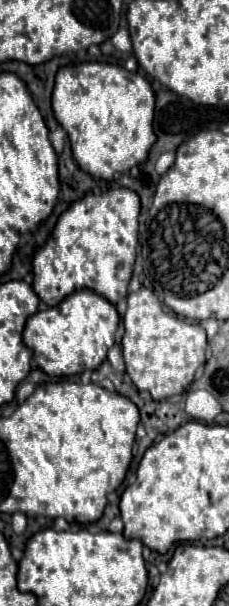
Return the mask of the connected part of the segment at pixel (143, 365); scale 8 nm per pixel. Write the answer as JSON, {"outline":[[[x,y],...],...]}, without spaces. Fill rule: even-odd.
{"outline":[[[140,287],[128,295],[128,309],[124,313],[122,355],[126,373],[140,391],[148,391],[154,399],[170,399],[182,395],[192,383],[194,373],[206,361],[206,333],[200,323],[186,323],[162,311],[156,295]]]}

